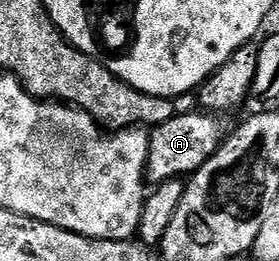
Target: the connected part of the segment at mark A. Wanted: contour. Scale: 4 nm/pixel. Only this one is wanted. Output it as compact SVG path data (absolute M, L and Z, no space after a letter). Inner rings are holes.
M202 110L177 113L169 121L150 132L150 153L147 158L147 180L152 186L159 186L173 179L186 178L195 173L216 154L225 138L223 123L218 114Z

